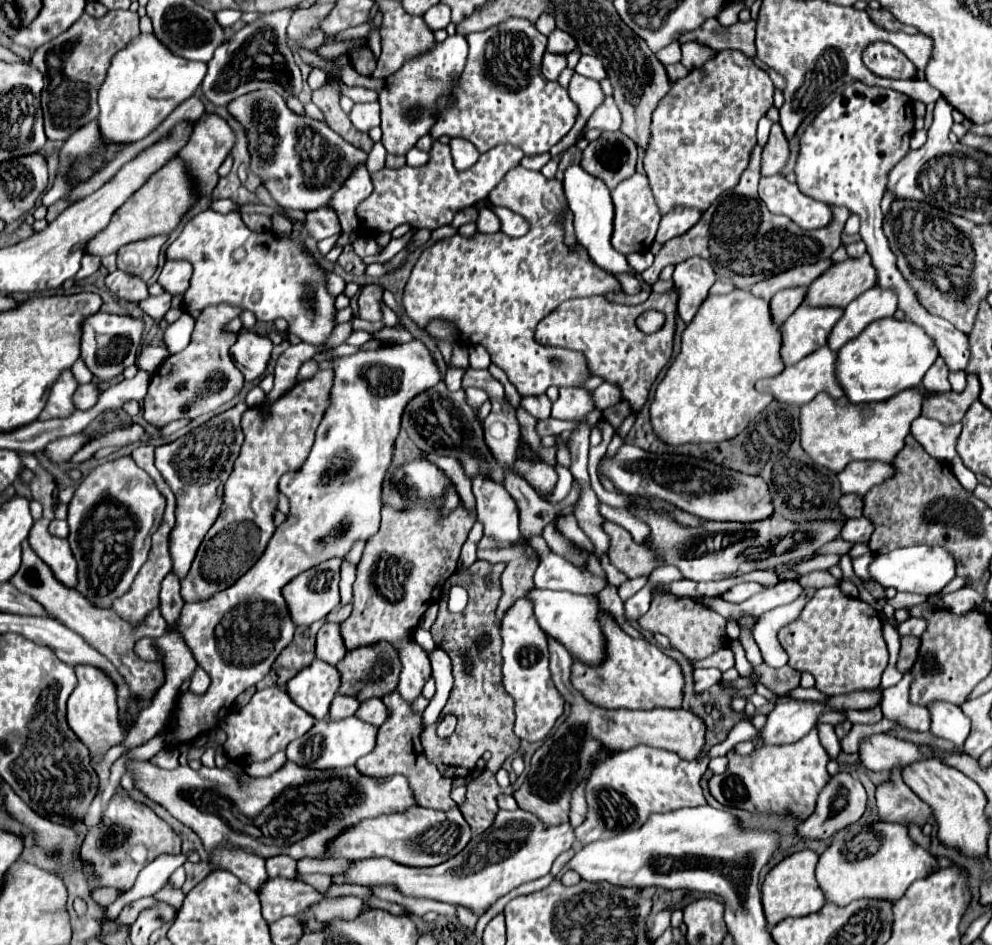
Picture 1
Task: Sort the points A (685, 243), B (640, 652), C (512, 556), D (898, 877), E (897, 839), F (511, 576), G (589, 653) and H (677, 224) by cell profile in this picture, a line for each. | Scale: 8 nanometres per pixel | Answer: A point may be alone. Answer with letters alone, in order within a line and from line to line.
A
B
C F
D E
G
H

